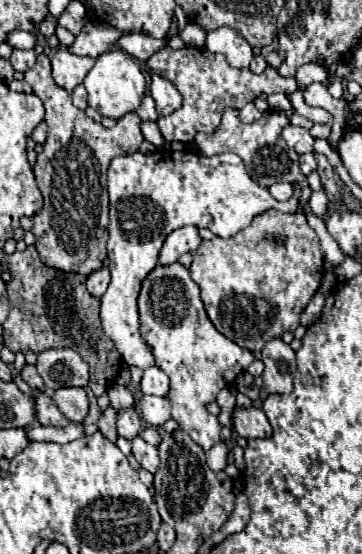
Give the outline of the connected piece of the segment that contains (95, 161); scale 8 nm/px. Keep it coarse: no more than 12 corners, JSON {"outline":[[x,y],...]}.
{"outline":[[37,55],[25,81],[49,125],[33,173],[47,267],[89,275],[107,251],[107,167],[143,143],[107,129]]}

